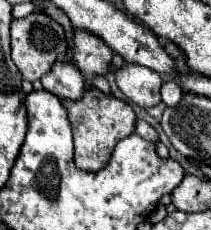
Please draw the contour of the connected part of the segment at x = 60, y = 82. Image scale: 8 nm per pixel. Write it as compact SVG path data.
M58 60L52 66L52 70L42 76L40 82L42 82L44 90L52 92L58 98L78 100L86 90L84 76L80 74L80 70L74 68L70 62L62 62L62 60Z

